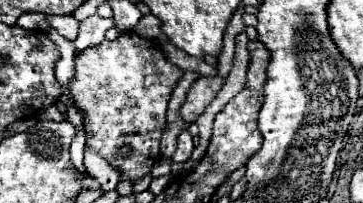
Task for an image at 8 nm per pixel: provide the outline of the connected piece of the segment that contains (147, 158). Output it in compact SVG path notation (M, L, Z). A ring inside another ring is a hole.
M120 32L116 40L104 40L96 48L76 54L70 92L76 108L84 114L86 146L98 152L120 176L136 182L146 176L160 158L160 136L166 124L170 92L182 78L182 70L166 60L164 52L146 38ZM128 144L132 156L116 158L116 150Z

